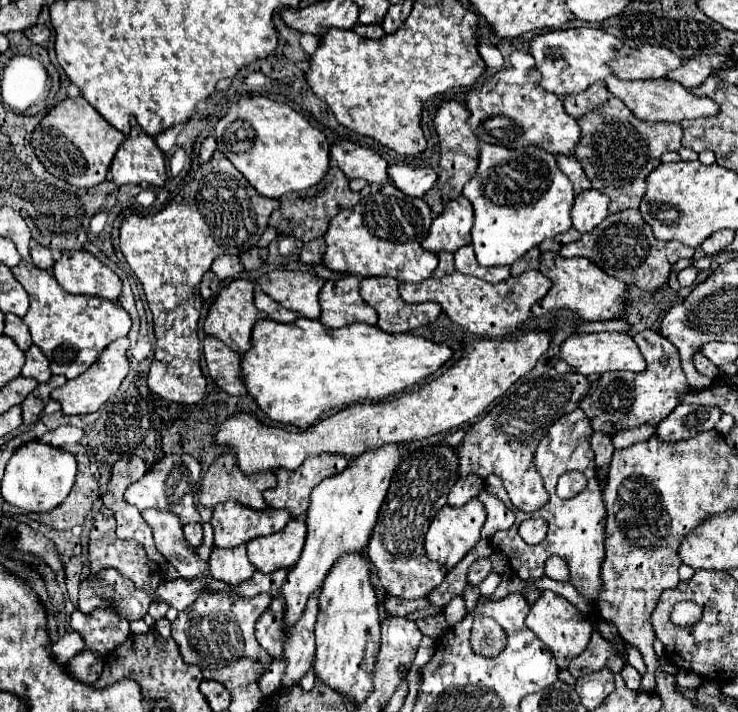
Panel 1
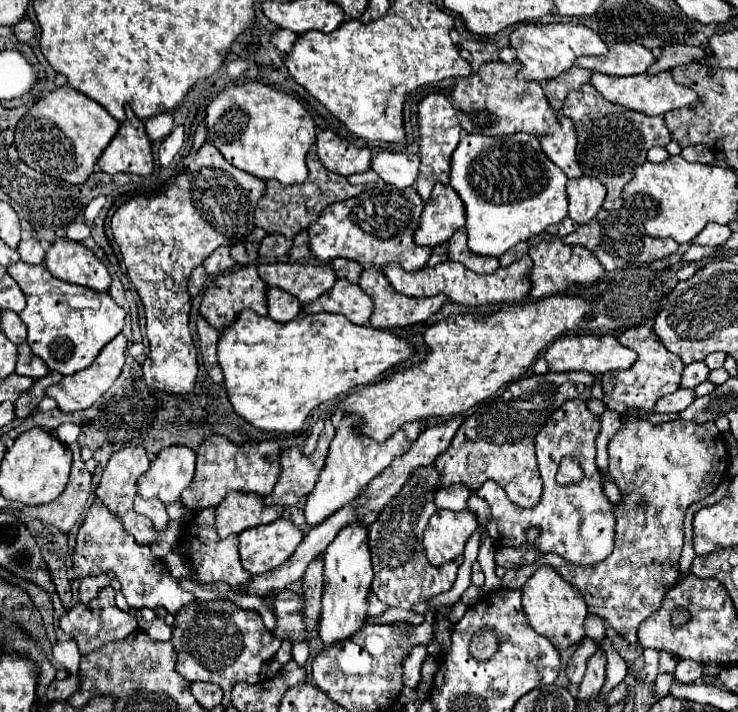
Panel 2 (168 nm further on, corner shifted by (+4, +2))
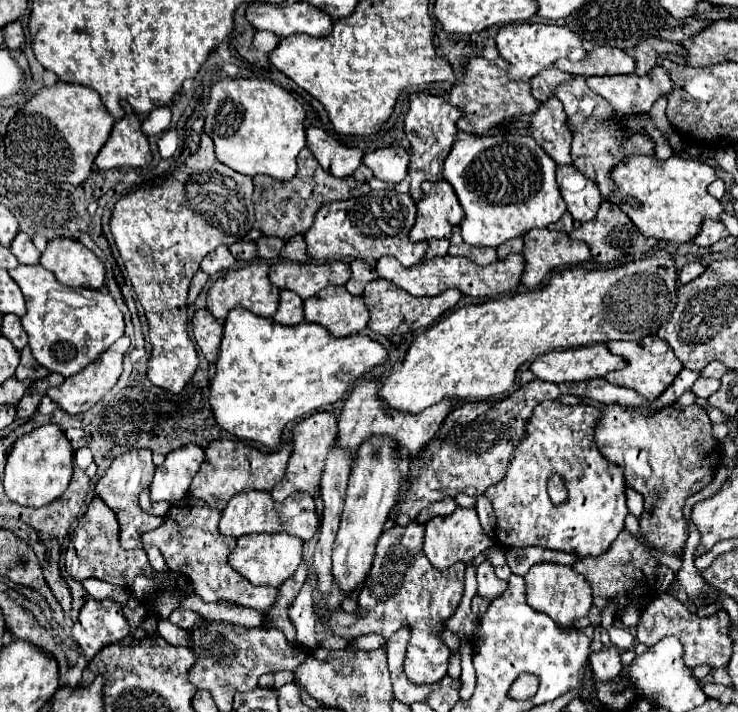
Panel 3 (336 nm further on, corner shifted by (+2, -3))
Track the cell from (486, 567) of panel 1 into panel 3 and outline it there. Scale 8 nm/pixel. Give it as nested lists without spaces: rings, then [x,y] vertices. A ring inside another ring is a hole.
[[[487,561],[481,563],[479,569],[477,569],[477,583],[479,583],[477,593],[479,593],[481,597],[485,597],[485,599],[495,599],[495,597],[499,597],[499,595],[505,591],[505,587],[507,587],[505,581],[497,579],[497,575],[493,573],[493,565],[487,563]]]

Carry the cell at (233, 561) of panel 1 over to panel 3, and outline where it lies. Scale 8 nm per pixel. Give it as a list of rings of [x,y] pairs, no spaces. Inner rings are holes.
[[[189,493],[187,497],[179,499],[177,503],[171,503],[169,511],[163,515],[163,523],[147,533],[141,533],[141,543],[157,547],[171,571],[177,571],[191,579],[195,593],[209,603],[227,601],[241,607],[249,607],[255,611],[265,613],[277,599],[277,589],[273,587],[253,587],[245,577],[237,575],[227,563],[229,553],[235,547],[235,537],[221,535],[217,529],[217,523],[221,519],[221,513],[211,509],[203,499],[193,499]]]

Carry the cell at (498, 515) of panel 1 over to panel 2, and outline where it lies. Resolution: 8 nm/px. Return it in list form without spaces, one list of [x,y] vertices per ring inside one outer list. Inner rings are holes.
[[[475,492],[471,494],[471,498],[469,498],[469,508],[479,516],[479,524],[483,524],[483,526],[487,526],[489,522],[491,522],[491,508],[489,508],[489,504],[487,504],[487,500],[485,498],[479,498]]]

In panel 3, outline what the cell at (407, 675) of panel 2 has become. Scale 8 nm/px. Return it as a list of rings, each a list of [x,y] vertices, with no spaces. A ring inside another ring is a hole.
[[[395,525],[379,537],[373,567],[357,595],[357,613],[345,613],[339,609],[325,617],[325,627],[343,639],[355,639],[369,633],[389,639],[395,631],[407,627],[411,631],[403,664],[407,679],[417,685],[437,683],[447,675],[451,655],[439,635],[445,629],[445,621],[455,613],[461,601],[465,585],[463,573],[463,563],[456,563],[445,571],[437,571],[429,563],[423,553],[423,525]]]

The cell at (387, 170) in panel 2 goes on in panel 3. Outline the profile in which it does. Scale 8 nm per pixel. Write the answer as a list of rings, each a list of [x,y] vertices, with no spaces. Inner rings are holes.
[[[389,145],[367,153],[363,163],[375,173],[375,177],[391,183],[401,183],[407,175],[409,153],[399,145]]]

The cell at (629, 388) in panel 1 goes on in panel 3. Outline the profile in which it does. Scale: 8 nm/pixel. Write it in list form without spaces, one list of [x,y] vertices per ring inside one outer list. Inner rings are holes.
[[[655,335],[643,337],[639,341],[617,341],[617,343],[605,343],[605,345],[613,355],[617,353],[619,357],[623,357],[627,361],[627,367],[623,367],[621,371],[611,371],[609,375],[605,375],[605,379],[611,385],[631,387],[651,401],[655,401],[669,387],[669,383],[673,383],[677,373],[683,369],[681,361],[675,357],[669,343],[665,343],[663,339],[659,339]]]

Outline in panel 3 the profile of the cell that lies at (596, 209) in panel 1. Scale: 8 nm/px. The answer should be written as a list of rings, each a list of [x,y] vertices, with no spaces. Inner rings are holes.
[[[565,165],[557,167],[557,183],[567,203],[567,211],[577,221],[591,221],[597,215],[603,199],[599,187],[591,179],[585,179],[585,175],[581,175],[573,165]]]

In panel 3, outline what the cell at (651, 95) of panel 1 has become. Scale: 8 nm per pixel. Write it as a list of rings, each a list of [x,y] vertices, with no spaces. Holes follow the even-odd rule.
[[[653,67],[649,75],[611,75],[611,77],[589,77],[587,85],[597,95],[605,97],[609,105],[623,115],[649,111],[655,99],[669,93],[673,83],[665,67]]]

